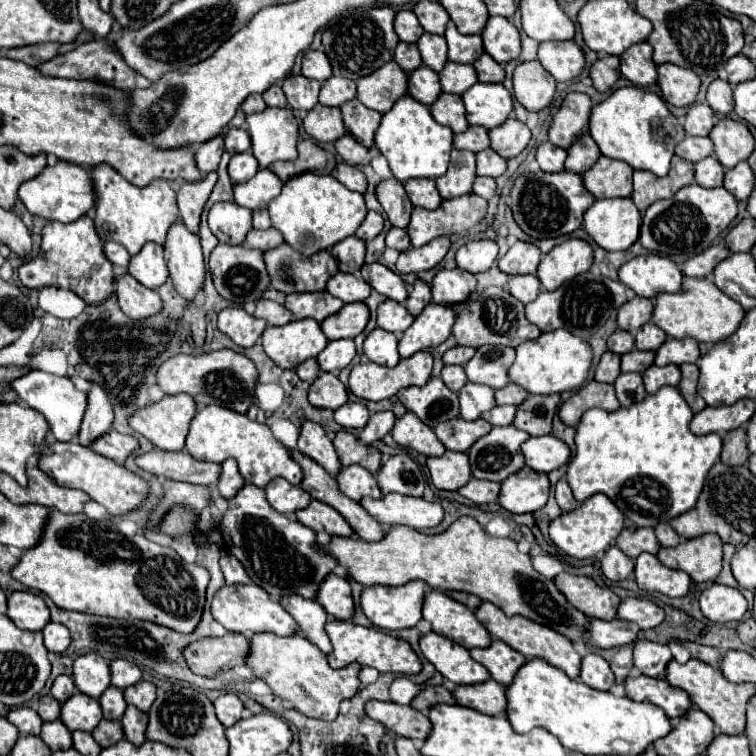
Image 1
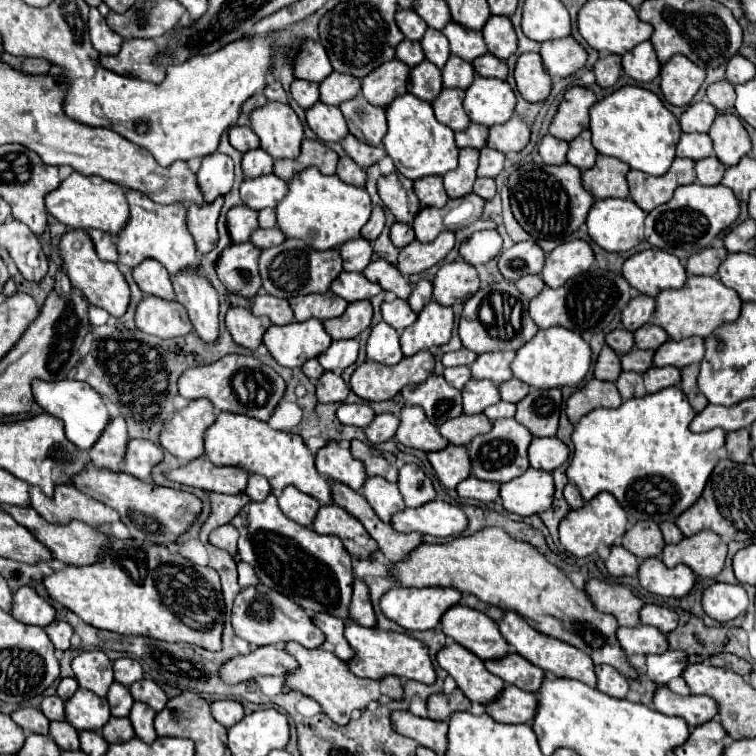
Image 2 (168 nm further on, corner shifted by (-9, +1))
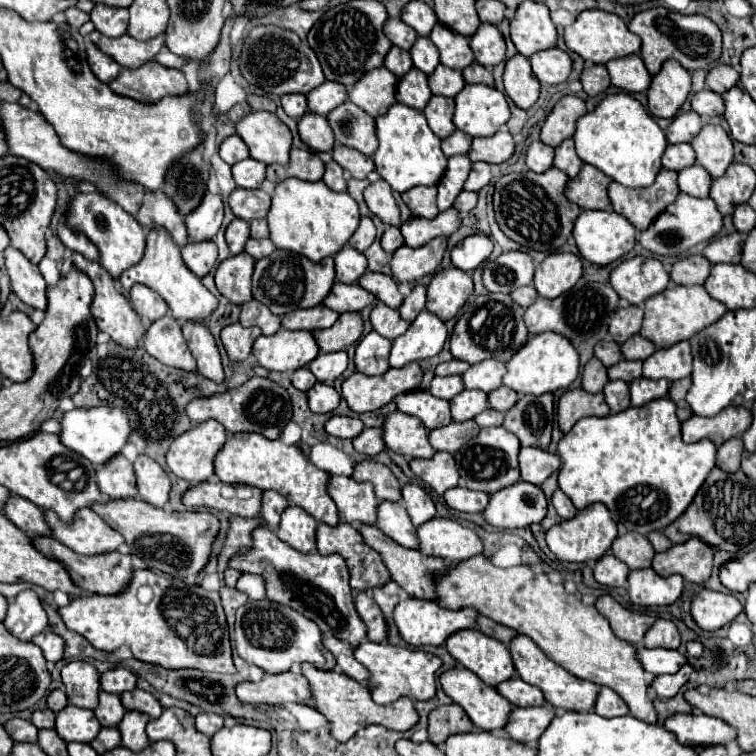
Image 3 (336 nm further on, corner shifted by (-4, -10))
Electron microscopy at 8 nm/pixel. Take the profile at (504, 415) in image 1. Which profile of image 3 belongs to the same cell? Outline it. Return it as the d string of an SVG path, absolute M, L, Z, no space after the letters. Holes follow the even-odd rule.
M487 409L487 411L483 411L481 415L475 417L475 423L479 427L493 427L493 425L501 425L503 417L505 417L505 413L495 411L495 409Z

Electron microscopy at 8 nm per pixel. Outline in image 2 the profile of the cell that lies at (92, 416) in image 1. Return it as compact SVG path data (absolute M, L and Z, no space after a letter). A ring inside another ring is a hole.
M122 416L110 418L110 424L106 426L106 432L102 432L102 438L98 438L98 444L90 448L90 458L94 466L108 468L108 470L122 470L122 458L128 444L128 432L126 422Z

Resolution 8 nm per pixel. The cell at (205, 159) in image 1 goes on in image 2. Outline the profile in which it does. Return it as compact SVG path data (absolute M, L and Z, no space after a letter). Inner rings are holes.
M222 152L208 154L202 160L202 166L198 170L198 184L204 192L204 200L212 202L216 196L224 196L234 182L234 162L230 156Z

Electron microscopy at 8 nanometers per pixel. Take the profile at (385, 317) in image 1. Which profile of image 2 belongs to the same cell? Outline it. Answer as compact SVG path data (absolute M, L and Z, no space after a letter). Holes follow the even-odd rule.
M396 298L392 302L384 302L382 304L382 316L384 316L384 322L390 324L392 328L396 328L398 332L412 326L418 318L418 314L410 310L408 302L400 300L400 298Z

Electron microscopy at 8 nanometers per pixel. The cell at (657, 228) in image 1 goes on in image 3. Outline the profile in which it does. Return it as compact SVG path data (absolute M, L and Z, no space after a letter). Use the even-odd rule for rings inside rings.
M679 193L679 197L651 223L651 227L641 231L639 243L655 255L681 259L689 255L689 249L693 245L715 237L721 231L721 225L723 225L723 215L717 211L713 199L709 197L697 199L697 197L689 197L687 193Z

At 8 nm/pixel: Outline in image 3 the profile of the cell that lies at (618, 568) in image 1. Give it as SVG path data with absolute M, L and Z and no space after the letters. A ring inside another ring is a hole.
M603 555L597 565L593 567L593 575L595 581L607 587L625 587L627 585L627 575L629 575L629 567L625 567L625 563L621 563L617 557L613 555Z

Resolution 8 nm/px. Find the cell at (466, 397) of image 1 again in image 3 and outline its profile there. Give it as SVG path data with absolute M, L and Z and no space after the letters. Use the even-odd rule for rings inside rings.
M463 389L449 403L451 403L453 421L475 419L475 415L479 415L481 411L485 411L489 407L487 393L483 393L479 389Z

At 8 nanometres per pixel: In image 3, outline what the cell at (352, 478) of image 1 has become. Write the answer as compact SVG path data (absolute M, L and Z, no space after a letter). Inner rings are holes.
M383 501L377 509L377 527L407 549L417 549L417 533L403 503Z

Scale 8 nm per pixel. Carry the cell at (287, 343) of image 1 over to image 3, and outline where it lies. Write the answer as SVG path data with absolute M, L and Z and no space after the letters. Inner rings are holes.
M279 329L273 337L257 337L253 355L269 371L295 371L307 367L319 355L319 345L309 331Z

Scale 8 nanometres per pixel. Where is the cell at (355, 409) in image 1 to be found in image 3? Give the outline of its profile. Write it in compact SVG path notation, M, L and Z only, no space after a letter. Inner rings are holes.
M333 415L327 423L325 423L325 431L333 437L339 439L353 439L363 431L363 423L361 419L355 417L341 417L341 415Z

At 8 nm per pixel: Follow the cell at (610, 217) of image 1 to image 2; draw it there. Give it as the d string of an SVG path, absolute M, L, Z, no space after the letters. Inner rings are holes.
M630 198L596 200L588 212L590 238L608 252L626 252L644 240L646 212Z

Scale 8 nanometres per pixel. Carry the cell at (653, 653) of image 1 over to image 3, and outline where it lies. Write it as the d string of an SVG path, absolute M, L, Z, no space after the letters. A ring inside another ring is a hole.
M683 665L683 667L681 667L677 673L673 673L673 675L661 675L661 677L657 677L651 687L653 687L655 693L657 693L659 697L663 697L663 699L675 697L677 691L689 681L691 673L693 673L693 667L691 667L691 665Z

